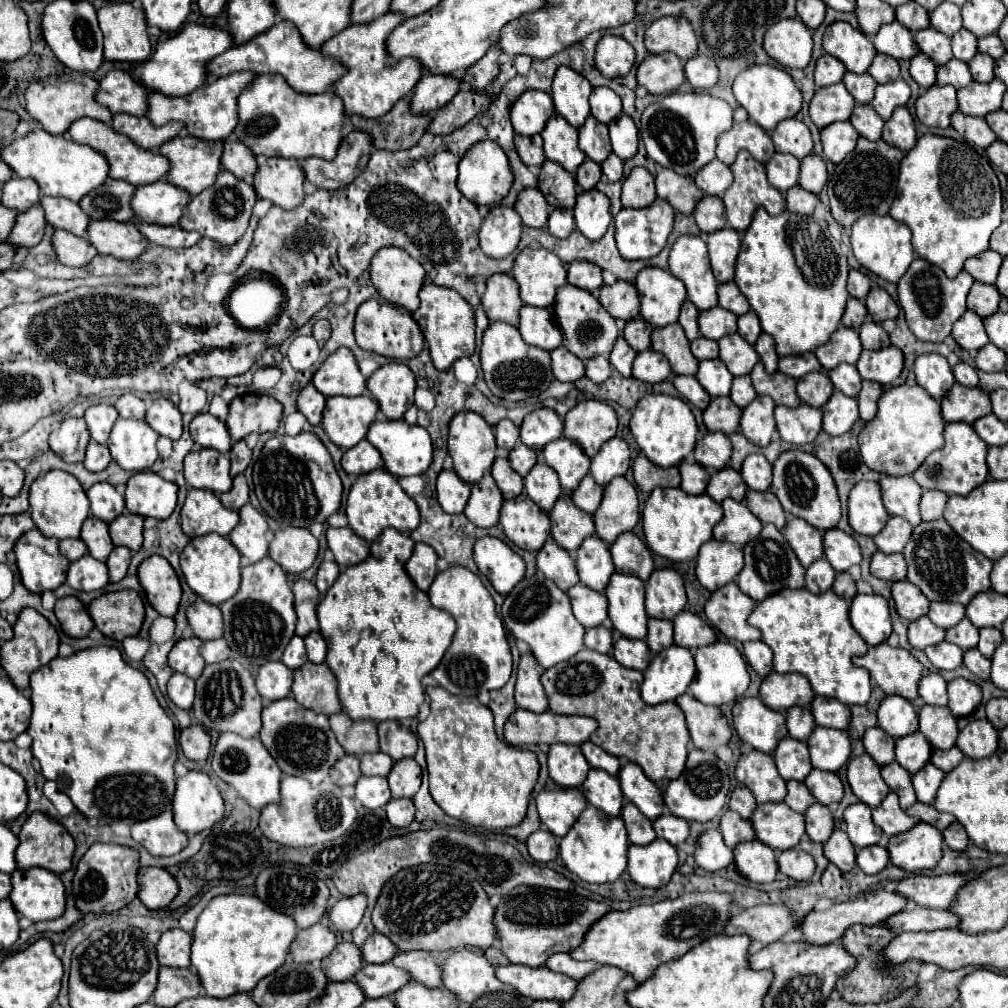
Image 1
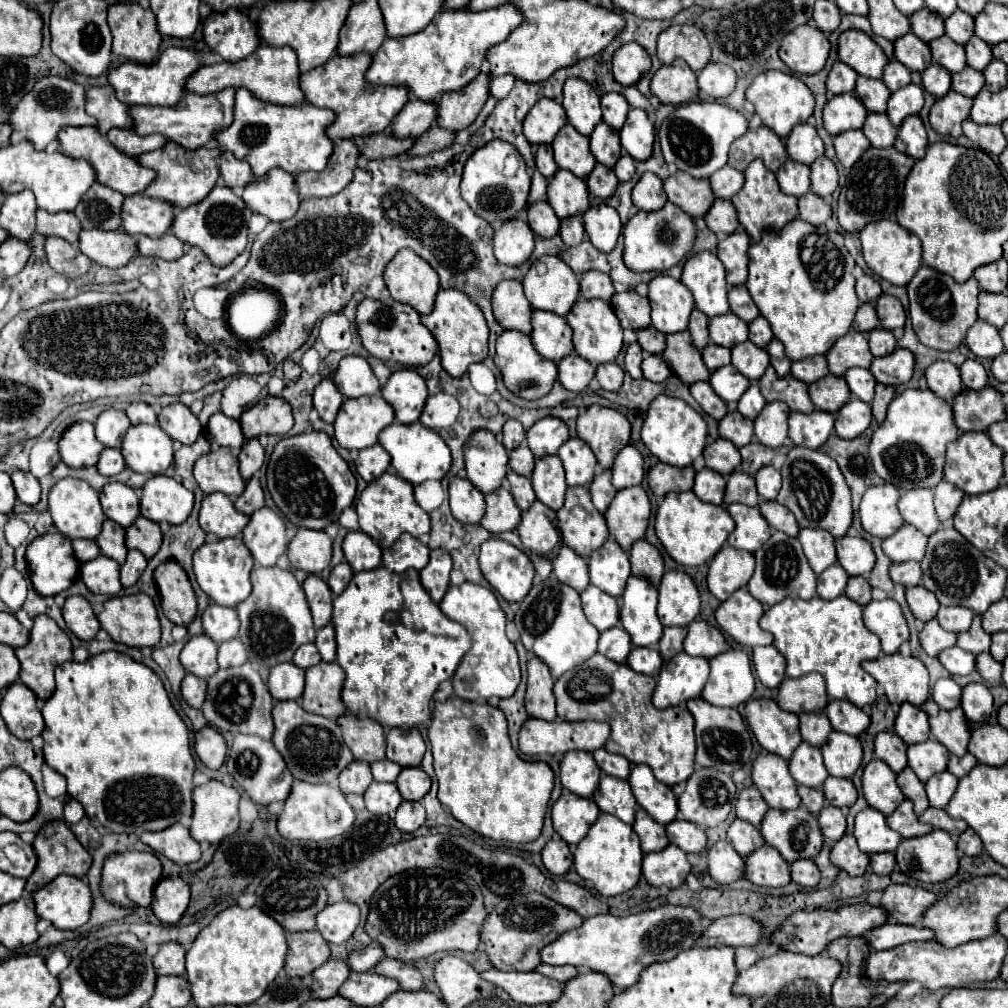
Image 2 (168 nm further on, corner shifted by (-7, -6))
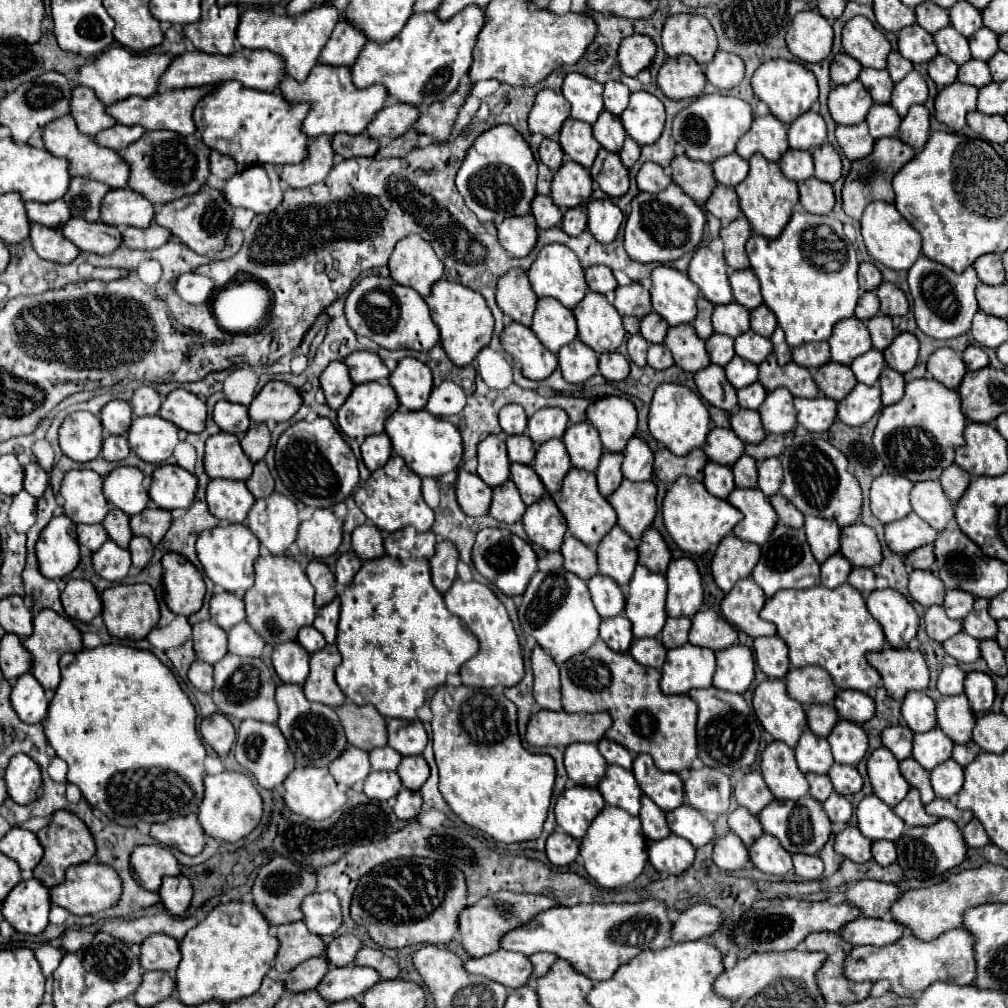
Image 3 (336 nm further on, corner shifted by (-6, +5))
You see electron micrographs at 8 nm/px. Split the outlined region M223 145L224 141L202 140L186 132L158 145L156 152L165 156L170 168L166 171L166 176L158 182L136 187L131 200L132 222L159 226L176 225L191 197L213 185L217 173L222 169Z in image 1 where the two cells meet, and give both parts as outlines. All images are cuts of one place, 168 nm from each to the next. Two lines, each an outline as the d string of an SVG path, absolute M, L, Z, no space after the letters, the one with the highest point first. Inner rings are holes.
M188 133L174 136L173 139L158 145L156 152L158 155L165 156L170 163L170 168L166 171L164 181L173 184L180 191L185 191L190 197L200 194L203 190L211 187L217 177L217 173L222 169L221 156L224 141L202 140Z
M164 179L136 187L131 204L133 223L149 223L159 226L173 226L179 221L190 195L180 191Z

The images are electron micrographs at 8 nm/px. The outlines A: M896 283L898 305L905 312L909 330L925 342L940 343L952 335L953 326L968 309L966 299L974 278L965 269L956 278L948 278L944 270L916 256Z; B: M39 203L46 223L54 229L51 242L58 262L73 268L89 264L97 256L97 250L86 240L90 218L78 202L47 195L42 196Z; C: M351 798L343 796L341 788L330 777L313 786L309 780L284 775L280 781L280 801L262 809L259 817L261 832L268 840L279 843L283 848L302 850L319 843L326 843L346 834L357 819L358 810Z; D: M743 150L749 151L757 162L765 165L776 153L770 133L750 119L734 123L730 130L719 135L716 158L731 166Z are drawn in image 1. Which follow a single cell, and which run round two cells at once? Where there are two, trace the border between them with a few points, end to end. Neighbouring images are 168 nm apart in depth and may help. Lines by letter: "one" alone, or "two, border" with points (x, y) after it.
A: one
B: two, border (54, 229), (60, 228), (74, 235), (84, 236)
C: one
D: one

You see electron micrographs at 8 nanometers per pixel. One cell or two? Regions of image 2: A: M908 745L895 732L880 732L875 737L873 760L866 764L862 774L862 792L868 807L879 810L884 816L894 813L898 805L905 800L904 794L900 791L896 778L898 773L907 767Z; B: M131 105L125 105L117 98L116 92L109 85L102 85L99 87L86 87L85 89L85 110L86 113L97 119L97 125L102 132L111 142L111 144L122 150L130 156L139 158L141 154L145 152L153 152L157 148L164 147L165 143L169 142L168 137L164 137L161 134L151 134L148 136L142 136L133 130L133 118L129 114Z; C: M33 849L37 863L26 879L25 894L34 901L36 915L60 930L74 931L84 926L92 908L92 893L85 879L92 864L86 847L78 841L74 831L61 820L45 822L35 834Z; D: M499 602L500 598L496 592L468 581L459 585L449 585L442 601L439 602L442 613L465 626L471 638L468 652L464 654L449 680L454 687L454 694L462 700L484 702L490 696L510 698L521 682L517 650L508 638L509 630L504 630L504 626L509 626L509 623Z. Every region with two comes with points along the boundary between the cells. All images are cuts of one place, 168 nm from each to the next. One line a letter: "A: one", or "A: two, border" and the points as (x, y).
A: two, border (874, 757), (881, 759), (897, 774)
B: two, border (132, 129), (115, 126), (105, 135)
C: two, border (84, 878), (67, 874), (56, 875), (36, 889), (29, 897)
D: one

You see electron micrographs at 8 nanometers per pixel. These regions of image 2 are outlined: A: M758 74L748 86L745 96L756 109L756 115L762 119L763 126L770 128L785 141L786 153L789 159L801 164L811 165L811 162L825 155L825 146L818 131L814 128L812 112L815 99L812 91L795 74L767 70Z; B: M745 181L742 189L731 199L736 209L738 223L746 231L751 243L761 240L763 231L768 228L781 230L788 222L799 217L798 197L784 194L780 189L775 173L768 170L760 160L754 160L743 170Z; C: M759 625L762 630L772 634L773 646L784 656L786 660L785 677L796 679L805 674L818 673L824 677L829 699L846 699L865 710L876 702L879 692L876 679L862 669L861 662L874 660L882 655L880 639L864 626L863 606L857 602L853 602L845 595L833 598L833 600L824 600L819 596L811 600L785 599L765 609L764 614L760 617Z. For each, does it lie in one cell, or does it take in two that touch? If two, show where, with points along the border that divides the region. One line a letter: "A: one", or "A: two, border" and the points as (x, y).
A: two, border (809, 122), (798, 123), (785, 139)
B: one
C: one

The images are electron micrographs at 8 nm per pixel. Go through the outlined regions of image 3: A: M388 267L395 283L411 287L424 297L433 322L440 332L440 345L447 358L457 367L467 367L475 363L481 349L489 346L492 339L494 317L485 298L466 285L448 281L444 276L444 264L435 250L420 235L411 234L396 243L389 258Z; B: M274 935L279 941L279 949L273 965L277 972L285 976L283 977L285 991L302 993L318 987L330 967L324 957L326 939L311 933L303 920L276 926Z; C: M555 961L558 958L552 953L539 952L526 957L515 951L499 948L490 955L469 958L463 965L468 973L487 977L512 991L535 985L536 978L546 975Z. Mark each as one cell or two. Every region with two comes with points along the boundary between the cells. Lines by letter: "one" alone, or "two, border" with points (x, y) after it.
A: two, border (444, 277), (439, 278), (430, 287), (430, 291), (424, 298)
B: two, border (323, 956), (307, 958), (284, 975)
C: two, border (528, 957), (532, 968), (529, 977), (524, 983), (525, 985)

